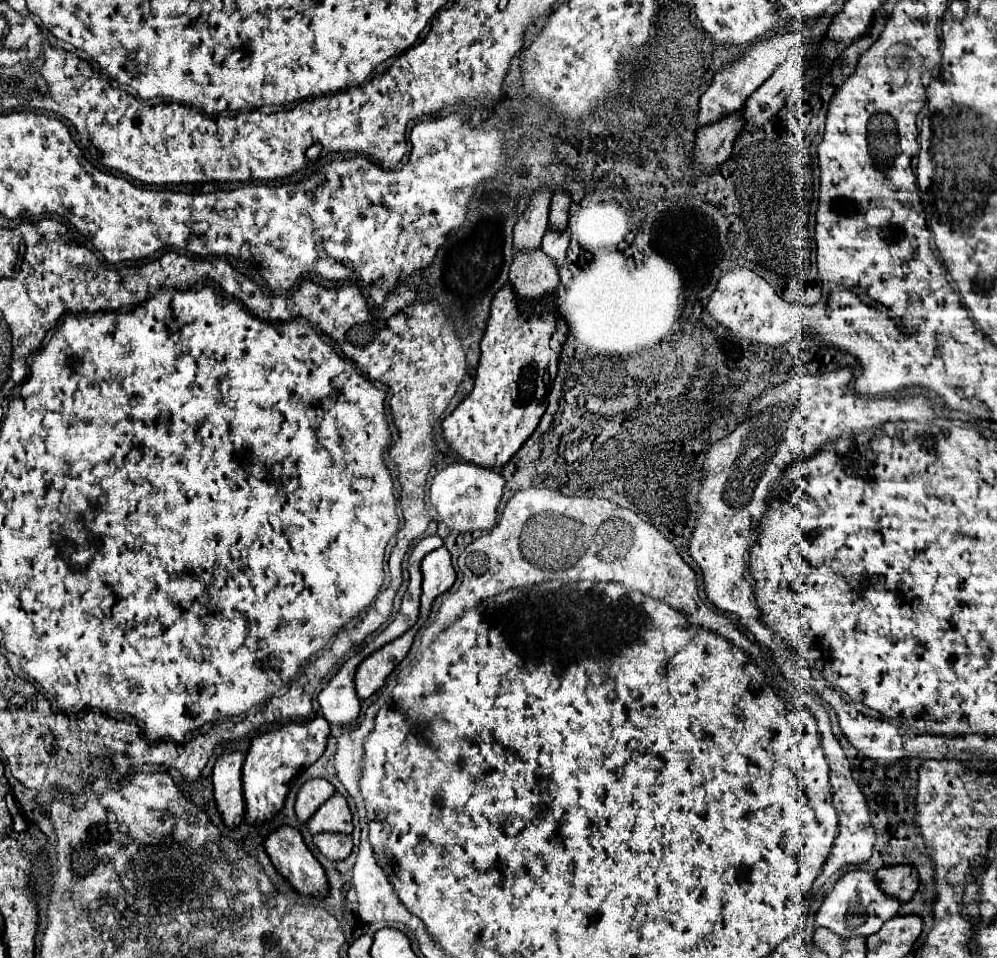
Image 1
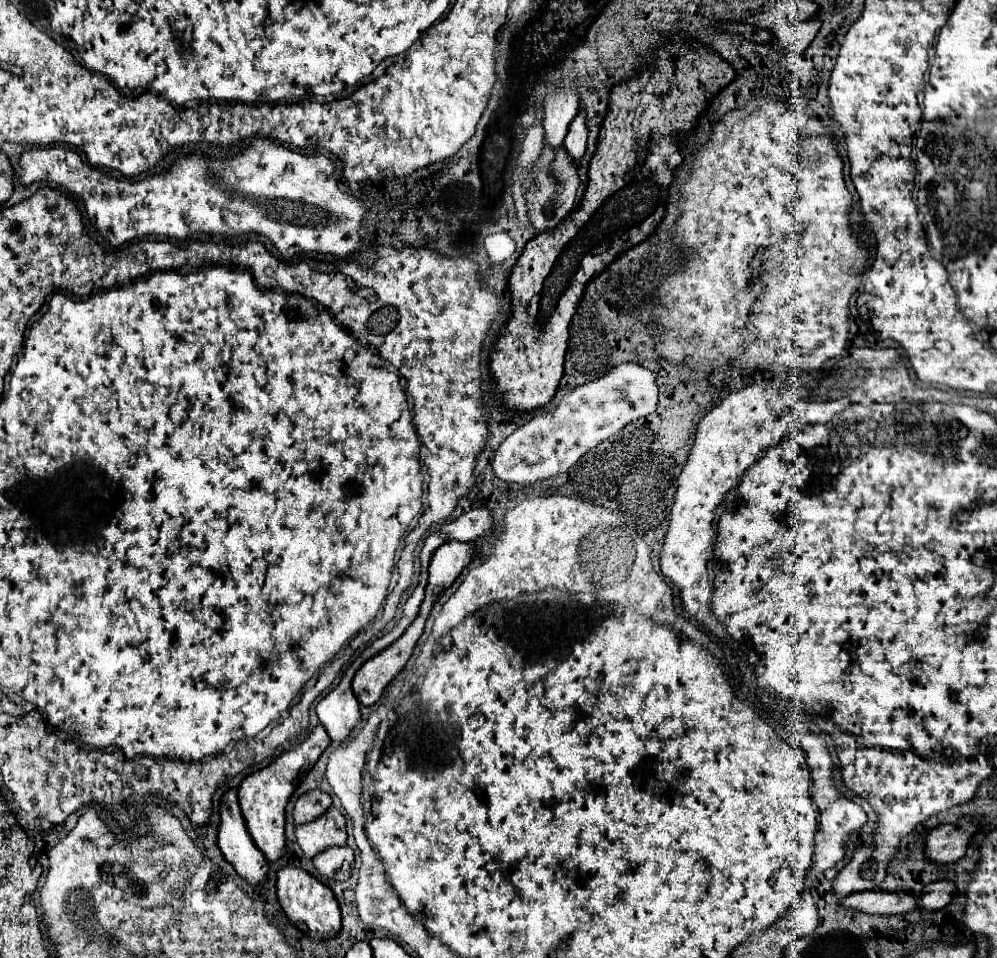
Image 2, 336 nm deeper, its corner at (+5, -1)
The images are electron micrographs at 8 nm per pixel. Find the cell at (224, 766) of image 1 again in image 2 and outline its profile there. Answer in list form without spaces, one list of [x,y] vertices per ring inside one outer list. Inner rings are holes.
[[[229,789],[221,799],[221,823],[219,823],[219,849],[235,871],[251,885],[263,883],[267,873],[267,859],[251,841],[241,807],[237,801],[237,789]]]

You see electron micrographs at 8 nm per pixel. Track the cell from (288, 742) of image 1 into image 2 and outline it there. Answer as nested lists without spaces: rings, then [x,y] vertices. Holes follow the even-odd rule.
[[[317,725],[303,743],[285,751],[271,765],[251,773],[241,781],[239,805],[247,823],[247,831],[269,861],[277,861],[285,853],[285,805],[289,797],[293,795],[295,787],[305,779],[305,775],[311,771],[311,767],[317,763],[319,755],[329,747],[329,743],[331,739],[325,727]]]

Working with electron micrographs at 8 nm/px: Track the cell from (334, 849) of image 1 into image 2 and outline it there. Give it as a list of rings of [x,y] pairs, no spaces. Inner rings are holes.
[[[345,845],[345,847],[329,847],[321,853],[317,853],[313,857],[313,863],[317,867],[317,871],[325,877],[331,879],[347,879],[351,873],[351,865],[353,865],[353,851]]]

